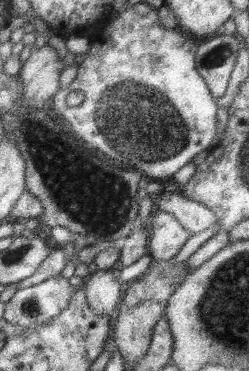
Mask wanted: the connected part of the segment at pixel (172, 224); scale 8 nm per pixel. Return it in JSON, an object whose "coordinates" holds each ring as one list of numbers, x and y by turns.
{"coordinates":[[157,209,149,219,151,235,148,254,157,262,173,259,191,234,169,212]]}

